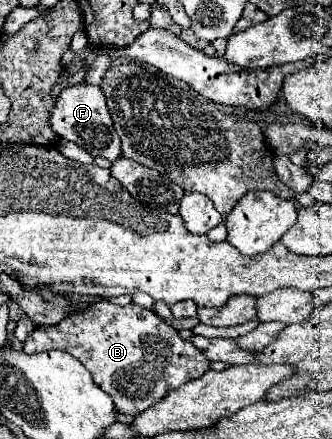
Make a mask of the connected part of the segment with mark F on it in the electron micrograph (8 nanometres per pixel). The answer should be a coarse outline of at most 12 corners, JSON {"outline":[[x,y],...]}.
{"outline":[[69,85],[51,109],[51,129],[93,157],[121,157],[105,95]]}

